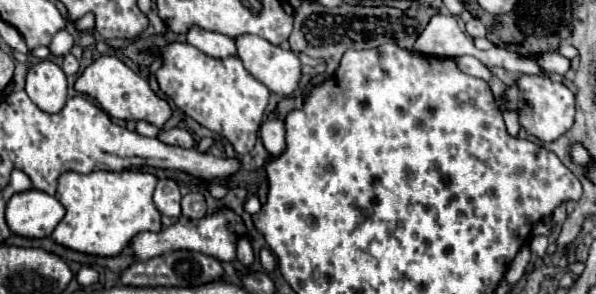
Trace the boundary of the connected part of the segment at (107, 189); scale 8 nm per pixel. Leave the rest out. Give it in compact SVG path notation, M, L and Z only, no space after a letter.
M94 170L90 174L64 172L58 178L56 198L66 208L64 218L54 228L52 238L76 252L96 256L118 256L140 232L160 232L160 212L152 202L158 178L148 172Z

